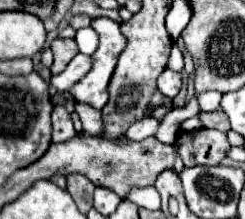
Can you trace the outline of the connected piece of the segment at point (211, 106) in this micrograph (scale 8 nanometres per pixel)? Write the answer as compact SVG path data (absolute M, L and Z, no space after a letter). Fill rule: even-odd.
M208 91L208 93L202 93L202 95L198 97L198 101L200 101L200 111L216 111L216 109L220 107L221 99L222 93L218 93L218 91Z

